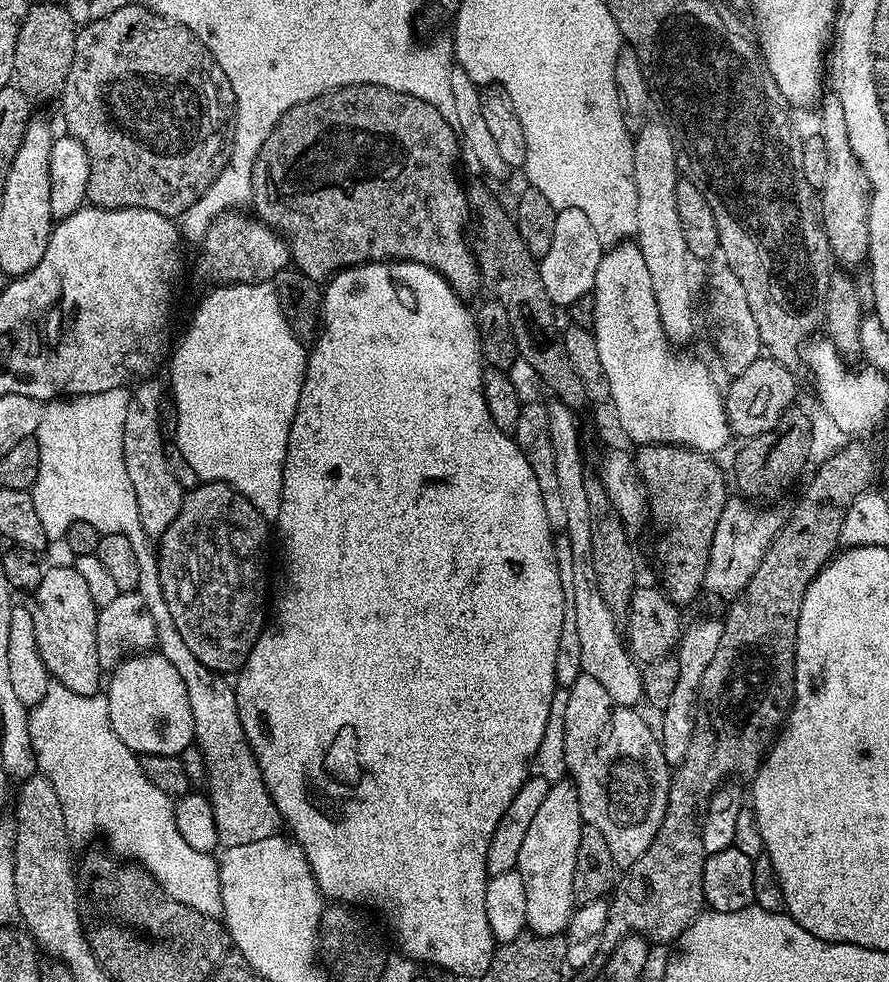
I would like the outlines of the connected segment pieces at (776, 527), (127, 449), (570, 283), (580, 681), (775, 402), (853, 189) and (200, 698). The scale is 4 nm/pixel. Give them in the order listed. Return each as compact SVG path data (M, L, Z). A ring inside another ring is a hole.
M748 498L739 499L728 499L722 510L722 518L718 518L718 526L714 526L714 542L710 546L710 562L706 566L706 578L703 586L705 593L709 592L710 595L717 596L718 599L725 600L725 602L735 600L744 591L750 578L754 578L754 570L758 570L766 550L770 550L774 538L782 530L786 519L783 511L780 513L778 509L772 508L776 506L761 506Z
M145 378L131 389L126 406L126 426L122 426L122 450L126 458L126 474L130 474L130 486L134 486L134 498L138 498L138 514L142 530L151 538L159 538L182 506L186 490L170 474L166 466L165 433L160 431L160 405L166 396L166 388L156 378Z
M562 208L557 211L550 250L538 260L542 286L546 286L546 294L550 294L552 305L567 306L591 293L600 259L604 257L605 251L605 245L600 243L598 234L594 234L594 226L590 226L582 210Z
M580 675L573 682L571 688L568 689L568 697L570 702L566 706L566 766L568 767L568 776L578 790L578 802L580 803L580 818L583 823L594 826L606 838L606 843L610 845L610 854L614 857L617 869L627 870L631 864L638 862L638 858L642 858L642 854L646 854L646 850L654 842L654 838L658 834L658 830L662 826L662 818L666 814L666 806L668 805L668 788L672 784L670 775L670 765L662 754L662 746L660 745L657 733L636 713L635 707L619 704L614 702L614 698L610 698L610 693L602 686L602 682L598 682L598 678L590 678L589 676Z
M761 354L757 360L750 362L750 366L739 369L732 380L732 385L726 388L724 398L724 409L728 415L728 421L733 433L737 437L751 438L758 434L766 434L782 418L784 412L793 407L796 396L796 376L792 373L793 369L787 364L773 360L767 354Z
M825 95L820 108L820 128L818 135L826 142L828 161L826 162L826 186L818 189L820 209L824 215L824 229L828 244L832 247L832 257L841 269L853 270L868 259L870 250L870 202L872 187L870 178L858 162L850 146L850 134L846 131L846 110L842 110L839 95Z
M152 542L148 546L148 564L144 560L138 560L139 586L136 589L139 596L146 603L146 608L150 611L150 616L154 620L156 632L156 646L159 652L163 654L168 662L173 663L174 668L182 677L185 683L186 694L190 703L191 718L194 719L194 742L200 749L201 756L204 757L206 771L206 792L214 810L215 826L218 828L218 836L221 845L224 848L230 846L246 846L247 843L258 842L259 839L265 839L277 835L283 827L281 814L273 799L270 798L266 790L264 779L261 776L260 767L257 765L256 756L248 745L244 731L241 726L241 718L237 712L237 698L235 687L223 675L212 672L206 666L198 662L198 658L190 653L186 647L186 642L178 634L177 627L170 615L170 608L166 605L164 595L162 594L160 571L157 564L157 549Z

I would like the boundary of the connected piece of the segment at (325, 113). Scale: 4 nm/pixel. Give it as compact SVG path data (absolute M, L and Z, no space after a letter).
M355 84L345 88L336 88L332 92L322 94L318 98L310 98L290 110L270 130L266 142L262 142L262 150L258 150L258 158L252 167L251 207L255 215L264 223L275 228L288 242L288 251L293 265L302 274L317 282L327 281L344 268L352 268L356 264L370 264L386 260L413 260L419 264L430 266L461 298L469 298L476 291L481 291L482 281L476 265L476 255L470 247L466 229L470 224L470 201L465 188L456 177L456 159L462 152L462 144L458 132L450 123L448 116L438 114L434 106L427 104L422 98L414 98L410 94L402 94L398 90L390 90L373 84Z

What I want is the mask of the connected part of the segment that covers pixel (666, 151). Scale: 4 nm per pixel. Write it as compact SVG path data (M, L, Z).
M646 122L635 133L632 142L634 154L634 186L638 190L638 226L634 243L640 247L654 286L658 302L658 318L662 318L664 333L669 340L679 342L692 336L692 264L694 257L686 250L686 237L682 234L682 221L678 219L676 197L676 141L667 123Z

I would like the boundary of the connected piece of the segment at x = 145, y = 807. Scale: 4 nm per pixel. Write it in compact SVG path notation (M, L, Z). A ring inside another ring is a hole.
M52 682L42 702L31 705L26 719L30 751L36 755L37 769L54 786L54 794L62 802L69 837L79 842L91 836L105 836L107 847L117 857L143 864L170 898L207 916L219 917L224 907L217 857L194 850L178 834L173 797L162 794L146 778L140 756L114 734L107 695L76 694Z

